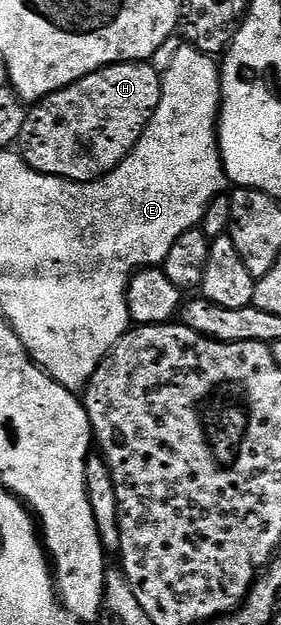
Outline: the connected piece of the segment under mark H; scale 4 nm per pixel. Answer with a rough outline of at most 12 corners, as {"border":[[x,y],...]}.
{"border":[[112,64],[25,114],[19,155],[89,184],[129,157],[162,73]]}

